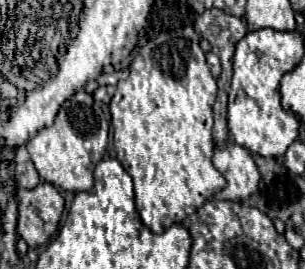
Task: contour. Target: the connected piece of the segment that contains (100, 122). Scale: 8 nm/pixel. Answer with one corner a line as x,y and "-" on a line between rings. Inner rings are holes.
85,90
75,92
61,108
55,122
37,132
27,142
27,152
39,172
39,176
63,190
91,190
93,188
93,168
105,154
109,136
109,120
103,110
95,106
95,100

